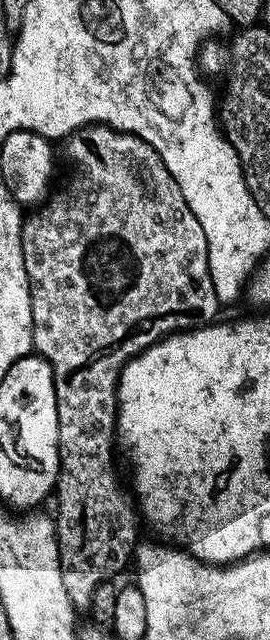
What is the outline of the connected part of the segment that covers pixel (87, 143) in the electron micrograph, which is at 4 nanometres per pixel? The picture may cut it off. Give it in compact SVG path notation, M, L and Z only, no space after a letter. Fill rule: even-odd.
M88 124L72 132L64 141L65 156L73 163L73 177L65 184L62 192L54 191L36 209L34 216L26 215L21 225L21 245L23 246L23 266L29 279L31 294L31 318L33 319L33 352L43 357L51 366L55 398L57 399L57 449L61 455L61 469L57 475L55 500L57 496L57 545L61 559L63 586L67 590L70 605L77 610L87 610L91 606L91 598L95 598L95 590L99 586L114 579L116 572L130 567L138 547L137 524L139 513L131 499L130 493L121 489L121 480L117 477L117 464L113 461L113 448L117 435L117 379L121 377L121 365L131 356L136 356L143 349L149 348L163 334L187 332L191 328L202 328L204 324L212 324L218 319L219 305L215 286L211 286L211 270L207 258L207 234L203 234L203 226L199 226L199 218L191 214L175 178L167 170L167 166L159 158L159 154L143 138L133 136L129 132L121 132L107 124Z

